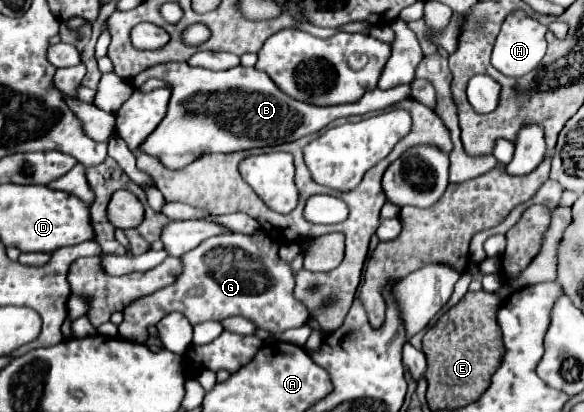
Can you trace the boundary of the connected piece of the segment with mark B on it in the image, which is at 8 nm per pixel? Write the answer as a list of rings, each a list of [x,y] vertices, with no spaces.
[[[162,63],[142,71],[132,79],[132,85],[140,88],[146,79],[164,79],[172,85],[172,97],[168,115],[156,127],[156,131],[142,143],[142,151],[160,159],[168,169],[182,169],[204,153],[232,153],[254,147],[290,143],[310,133],[318,133],[338,117],[364,115],[370,111],[386,109],[408,97],[410,85],[398,85],[382,91],[372,89],[362,99],[350,105],[308,105],[292,99],[278,89],[278,85],[262,71],[254,67],[234,67],[228,71],[208,71],[202,67],[190,67],[186,63]]]

